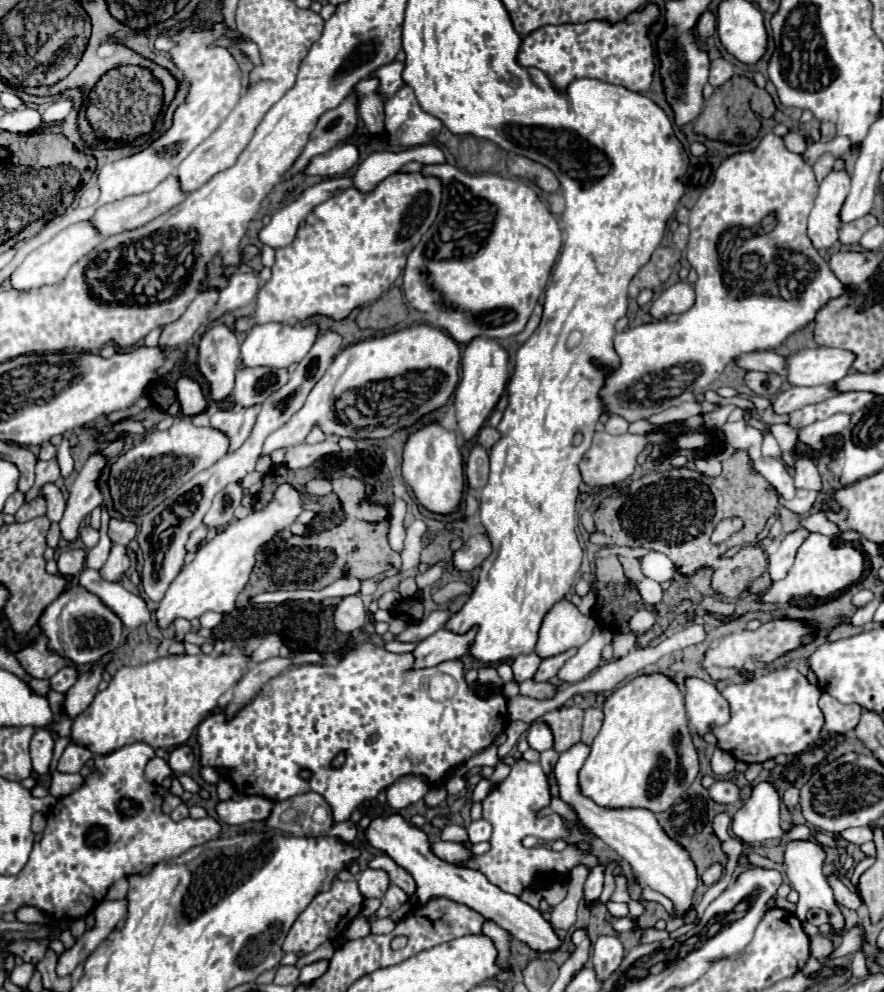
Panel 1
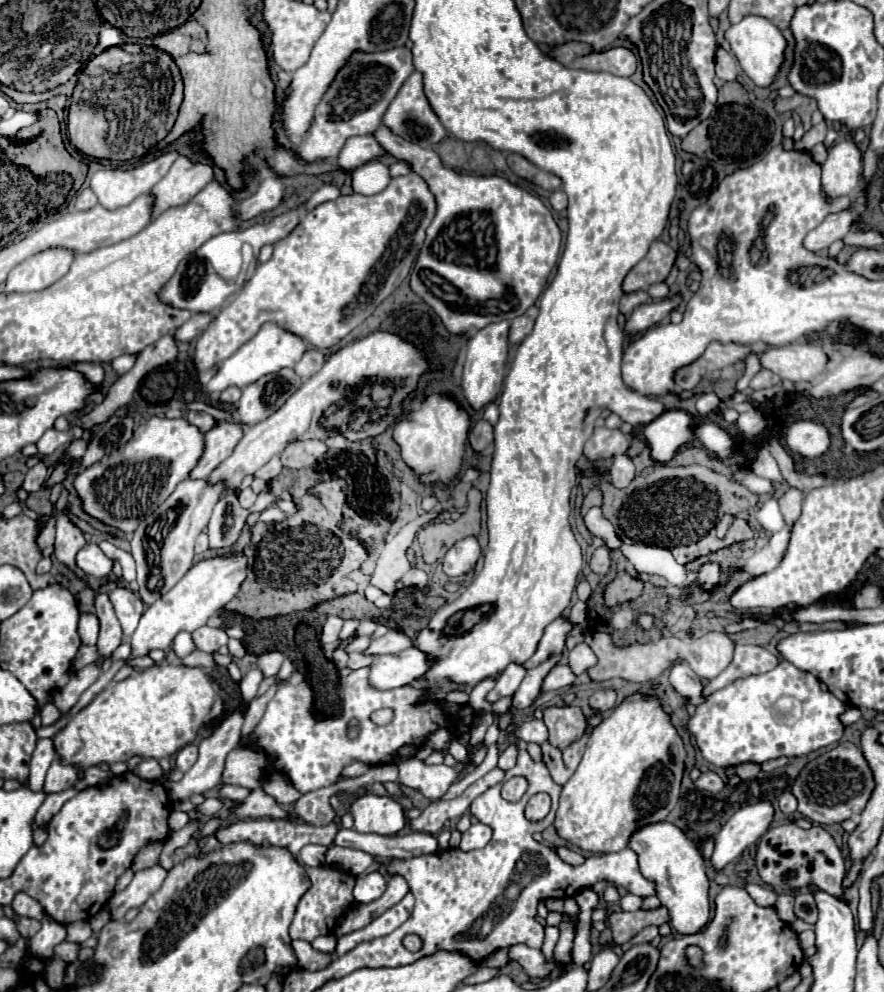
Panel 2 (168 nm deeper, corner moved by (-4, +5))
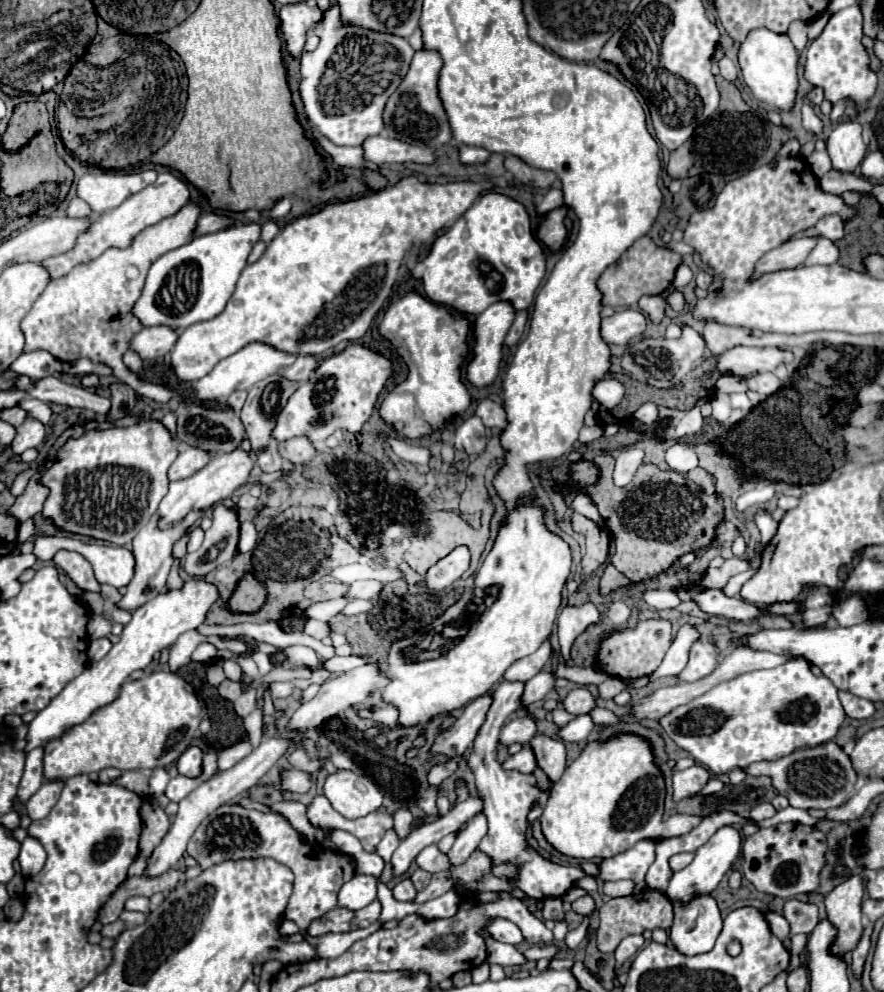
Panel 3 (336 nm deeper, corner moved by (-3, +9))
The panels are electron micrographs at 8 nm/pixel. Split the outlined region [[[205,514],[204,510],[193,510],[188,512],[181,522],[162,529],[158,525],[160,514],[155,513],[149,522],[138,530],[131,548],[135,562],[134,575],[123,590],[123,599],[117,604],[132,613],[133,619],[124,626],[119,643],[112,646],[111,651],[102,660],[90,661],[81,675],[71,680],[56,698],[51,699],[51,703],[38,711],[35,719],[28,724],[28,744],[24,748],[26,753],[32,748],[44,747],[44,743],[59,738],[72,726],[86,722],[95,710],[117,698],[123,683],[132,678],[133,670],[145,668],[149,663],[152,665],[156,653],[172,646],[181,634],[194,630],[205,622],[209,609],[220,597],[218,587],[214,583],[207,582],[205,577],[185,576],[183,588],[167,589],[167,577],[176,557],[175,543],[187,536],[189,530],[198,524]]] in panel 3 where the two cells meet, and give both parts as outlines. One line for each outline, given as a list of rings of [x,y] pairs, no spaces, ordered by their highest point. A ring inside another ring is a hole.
[[[193,510],[188,512],[181,522],[173,524],[167,529],[162,529],[158,525],[158,522],[160,522],[159,513],[151,516],[149,522],[141,527],[133,538],[131,549],[135,562],[134,575],[128,586],[123,590],[124,597],[118,602],[117,606],[132,613],[132,611],[140,608],[143,604],[147,604],[147,602],[150,602],[155,596],[158,596],[158,594],[161,594],[168,588],[167,577],[171,572],[171,566],[173,566],[176,557],[174,556],[175,543],[180,542],[184,536],[187,536],[189,530],[198,524],[205,514],[204,510]]]
[[[185,576],[184,581],[183,588],[166,589],[147,604],[132,611],[133,619],[124,626],[119,643],[112,646],[102,660],[90,661],[81,675],[71,680],[56,698],[51,699],[51,703],[38,711],[35,719],[28,724],[28,744],[24,748],[26,753],[32,748],[44,747],[44,743],[59,738],[72,726],[86,722],[95,710],[117,698],[123,683],[132,678],[133,670],[145,668],[149,663],[152,665],[156,653],[172,646],[181,634],[205,622],[209,609],[219,601],[218,587],[207,582],[205,577]]]

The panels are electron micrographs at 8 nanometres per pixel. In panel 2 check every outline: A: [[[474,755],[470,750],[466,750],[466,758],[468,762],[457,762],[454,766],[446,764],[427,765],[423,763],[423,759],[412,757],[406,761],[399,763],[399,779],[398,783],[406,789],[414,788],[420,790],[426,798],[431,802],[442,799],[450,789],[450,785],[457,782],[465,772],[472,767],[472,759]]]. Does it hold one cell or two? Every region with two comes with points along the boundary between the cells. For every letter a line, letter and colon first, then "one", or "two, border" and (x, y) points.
A: one

